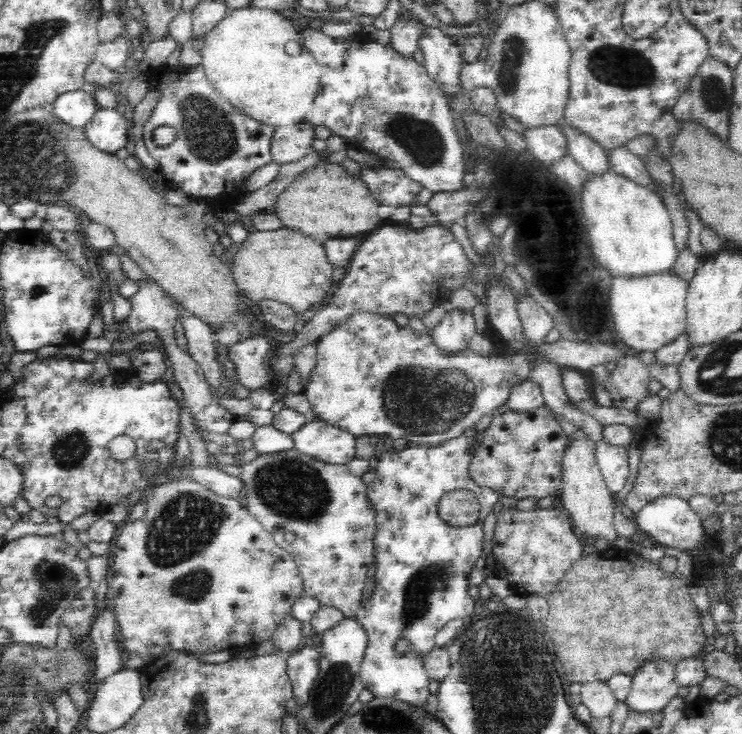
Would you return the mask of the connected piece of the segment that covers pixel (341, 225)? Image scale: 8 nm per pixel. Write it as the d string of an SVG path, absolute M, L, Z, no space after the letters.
M320 162L287 186L270 212L276 215L282 227L301 230L324 243L328 239L353 237L382 226L383 220L377 213L380 205L363 179L350 176L340 164Z

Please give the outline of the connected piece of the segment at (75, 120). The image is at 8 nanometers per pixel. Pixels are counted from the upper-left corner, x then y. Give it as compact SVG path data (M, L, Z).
M83 89L61 94L52 104L60 120L78 128L85 128L99 109L94 95Z

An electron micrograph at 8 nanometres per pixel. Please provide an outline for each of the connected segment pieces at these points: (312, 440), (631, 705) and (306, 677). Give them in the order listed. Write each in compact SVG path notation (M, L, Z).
M326 421L307 422L292 435L296 449L322 462L347 465L357 457L357 436Z
M650 661L633 674L632 690L624 700L629 711L653 713L664 710L669 702L678 697L674 667L664 661Z
M304 646L301 650L294 650L286 656L287 673L289 674L290 682L293 682L293 699L300 705L302 702L306 702L308 692L310 692L310 686L312 686L318 674L319 649L314 646Z

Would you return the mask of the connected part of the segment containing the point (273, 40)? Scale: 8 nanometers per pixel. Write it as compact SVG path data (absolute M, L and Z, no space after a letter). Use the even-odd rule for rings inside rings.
M254 6L231 9L205 38L201 48L201 66L214 90L217 90L222 98L232 102L232 106L240 108L264 124L273 127L284 126L305 120L319 89L321 67L313 54L304 46L299 32L296 31L296 25L276 10ZM290 40L300 43L301 52L298 56L292 56L286 52L286 44Z

